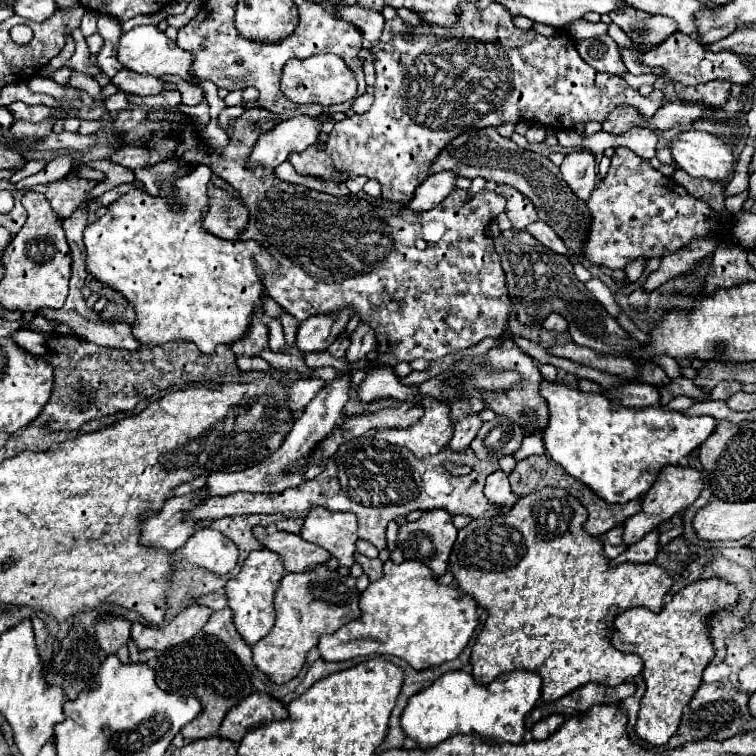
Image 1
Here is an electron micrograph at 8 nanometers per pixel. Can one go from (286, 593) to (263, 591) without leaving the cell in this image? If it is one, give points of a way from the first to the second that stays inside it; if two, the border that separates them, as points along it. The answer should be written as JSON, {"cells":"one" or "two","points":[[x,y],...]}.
{"cells":"two","points":[[251,646],[267,636],[274,626],[274,593],[286,573]]}

